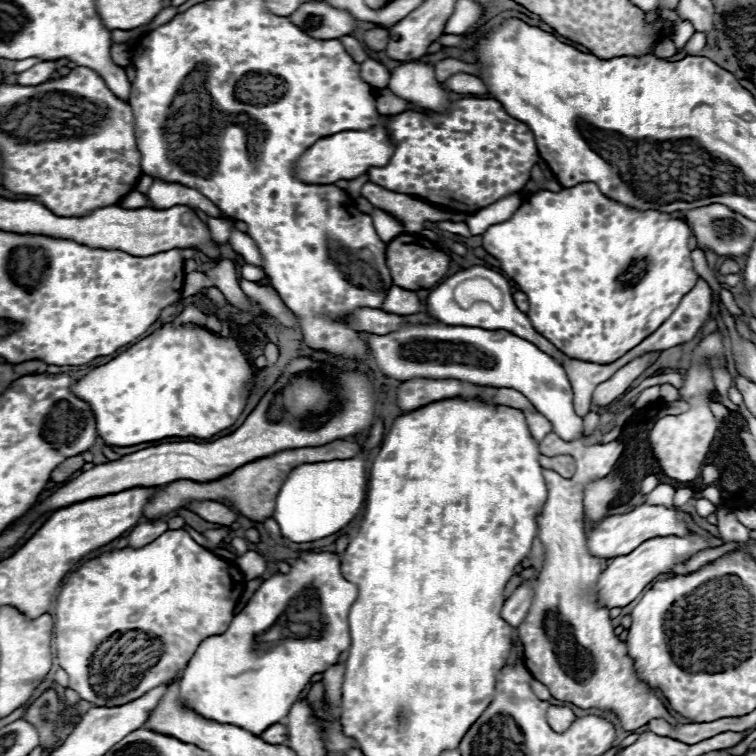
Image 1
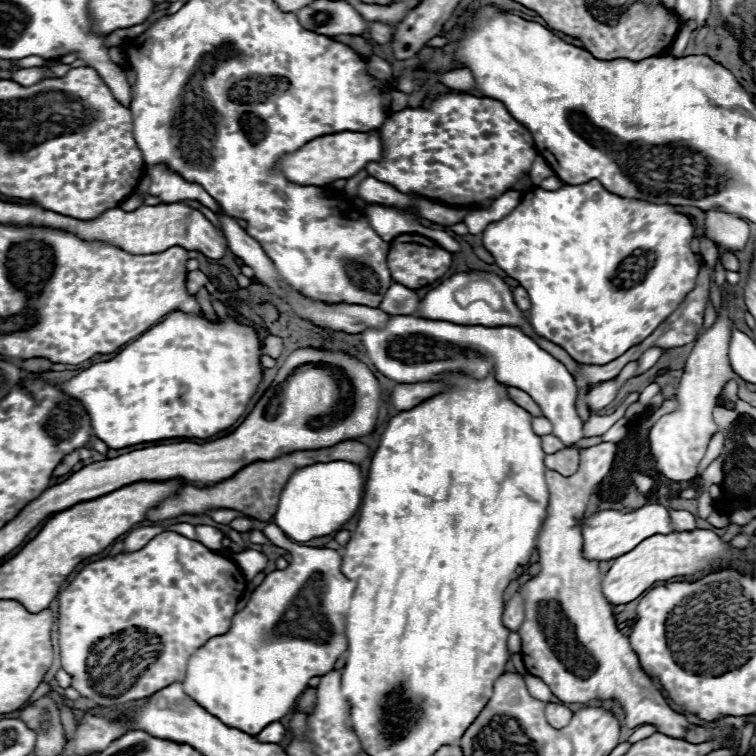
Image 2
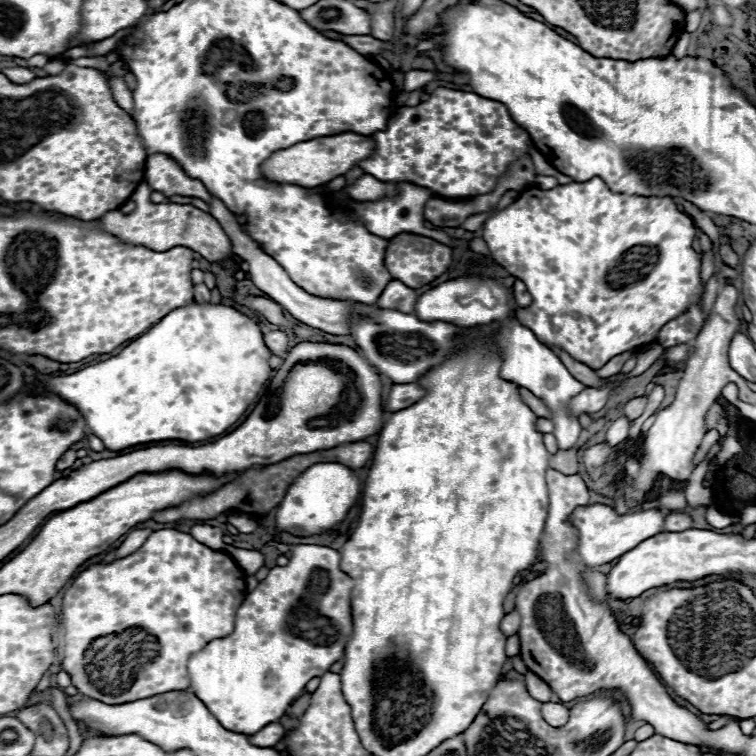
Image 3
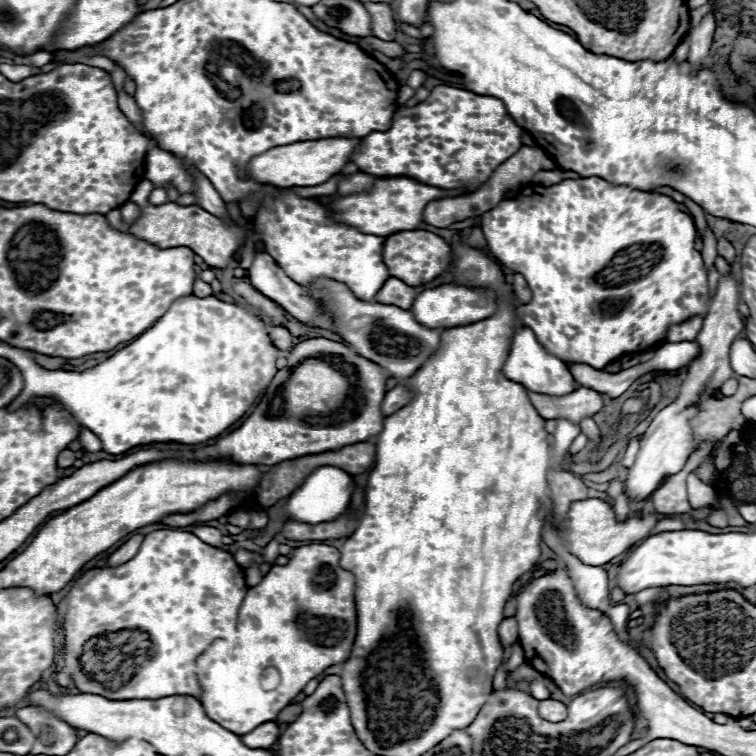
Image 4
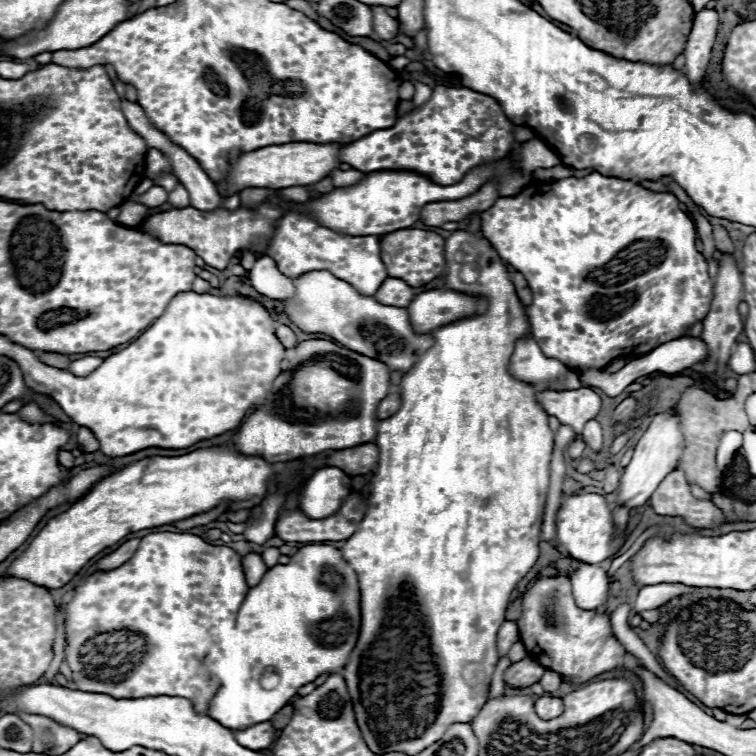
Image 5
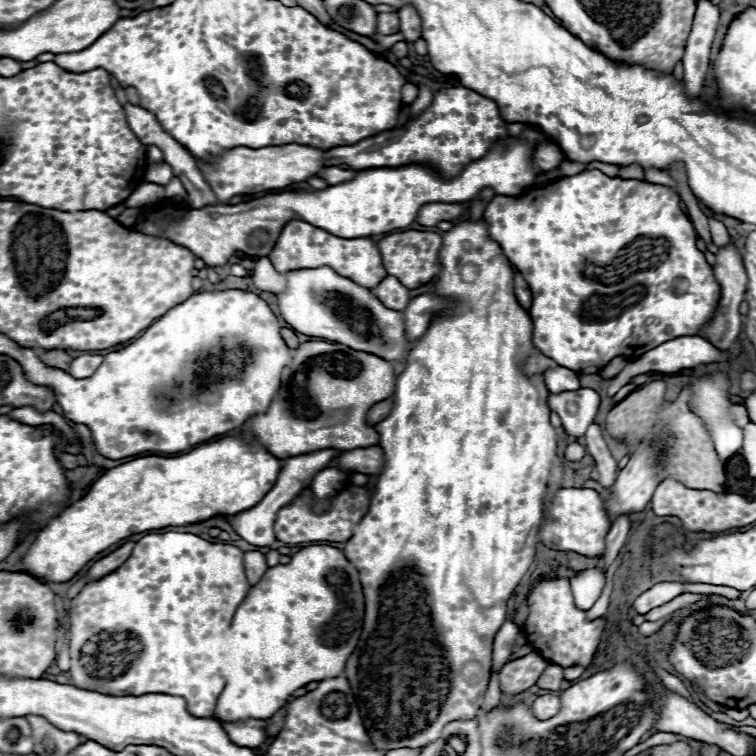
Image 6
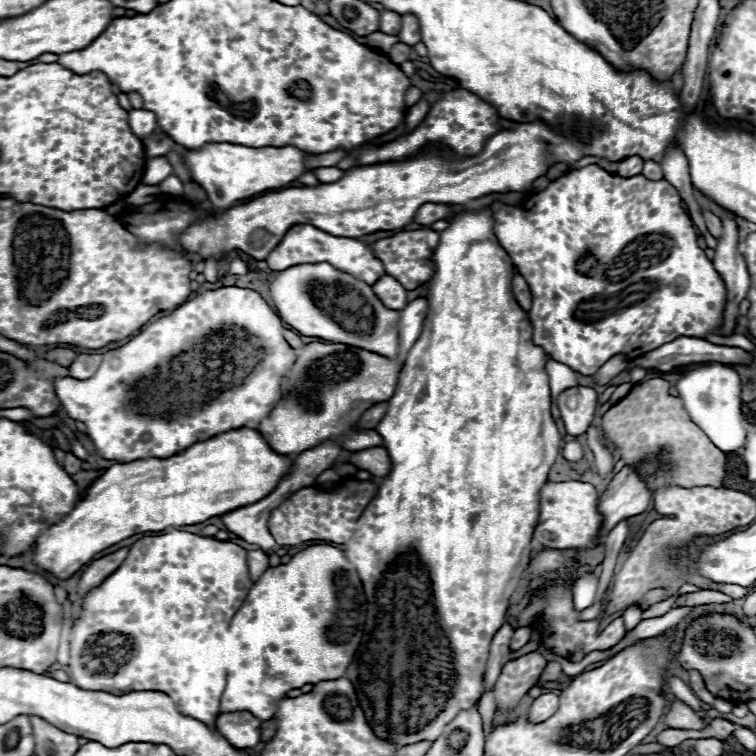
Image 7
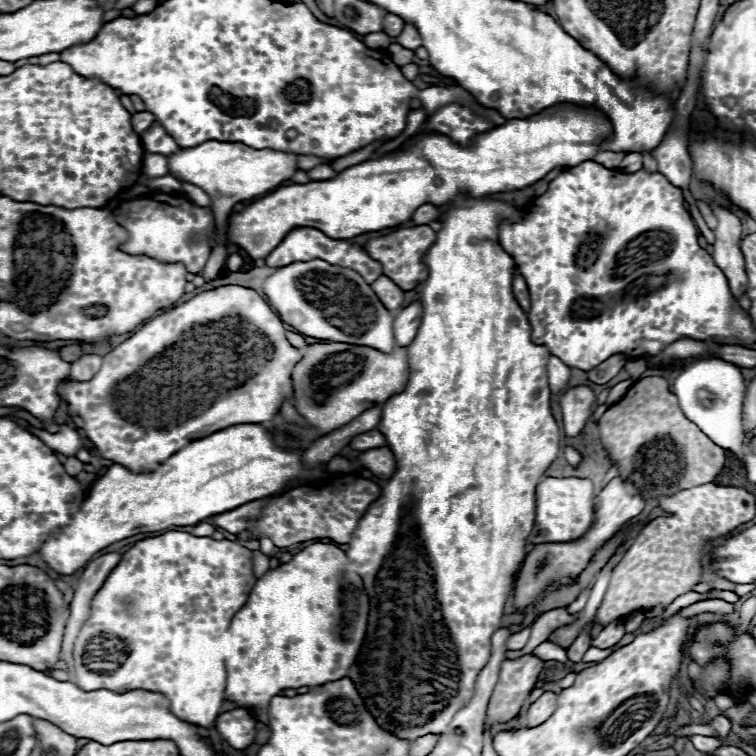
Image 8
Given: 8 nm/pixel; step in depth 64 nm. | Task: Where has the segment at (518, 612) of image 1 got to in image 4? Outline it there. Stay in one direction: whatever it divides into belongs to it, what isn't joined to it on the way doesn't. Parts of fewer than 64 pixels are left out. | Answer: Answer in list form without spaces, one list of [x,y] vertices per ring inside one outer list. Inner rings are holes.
[[[504,618],[502,624],[500,624],[500,628],[498,628],[498,636],[500,636],[502,648],[512,646],[518,640],[518,624],[516,624],[516,618]]]

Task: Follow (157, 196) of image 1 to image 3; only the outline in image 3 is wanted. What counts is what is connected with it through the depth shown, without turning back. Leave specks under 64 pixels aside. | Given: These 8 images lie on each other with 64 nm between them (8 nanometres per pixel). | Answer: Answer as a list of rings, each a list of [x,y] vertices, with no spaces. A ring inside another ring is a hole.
[[[150,154],[146,160],[146,180],[150,188],[162,192],[164,196],[196,196],[202,200],[210,200],[204,184],[200,180],[190,178],[182,166],[166,154]]]

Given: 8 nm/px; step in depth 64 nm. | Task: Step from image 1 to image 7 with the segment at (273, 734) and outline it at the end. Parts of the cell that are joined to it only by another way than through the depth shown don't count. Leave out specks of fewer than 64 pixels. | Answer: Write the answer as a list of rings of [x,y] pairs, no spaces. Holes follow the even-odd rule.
[[[222,712],[216,728],[236,748],[252,748],[260,742],[260,720],[250,712]]]

